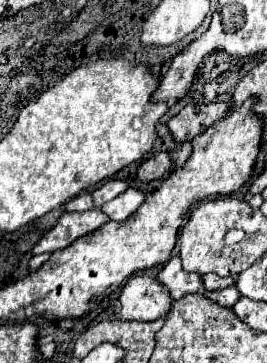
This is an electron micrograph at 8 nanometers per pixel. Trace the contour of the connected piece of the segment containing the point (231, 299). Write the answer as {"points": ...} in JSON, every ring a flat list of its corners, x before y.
{"points":[[231,285,231,287,225,287,221,291,209,291,209,293,205,293,205,297,215,301,221,307,233,307,237,303,237,299,241,297,241,293,237,291,235,285]]}

